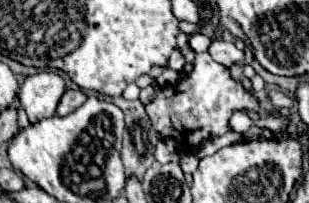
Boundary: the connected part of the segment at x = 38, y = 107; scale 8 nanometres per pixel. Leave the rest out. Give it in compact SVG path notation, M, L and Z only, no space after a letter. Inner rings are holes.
M46 70L28 76L20 86L18 98L30 122L40 122L56 114L58 102L64 92L66 92L64 78L52 70Z

